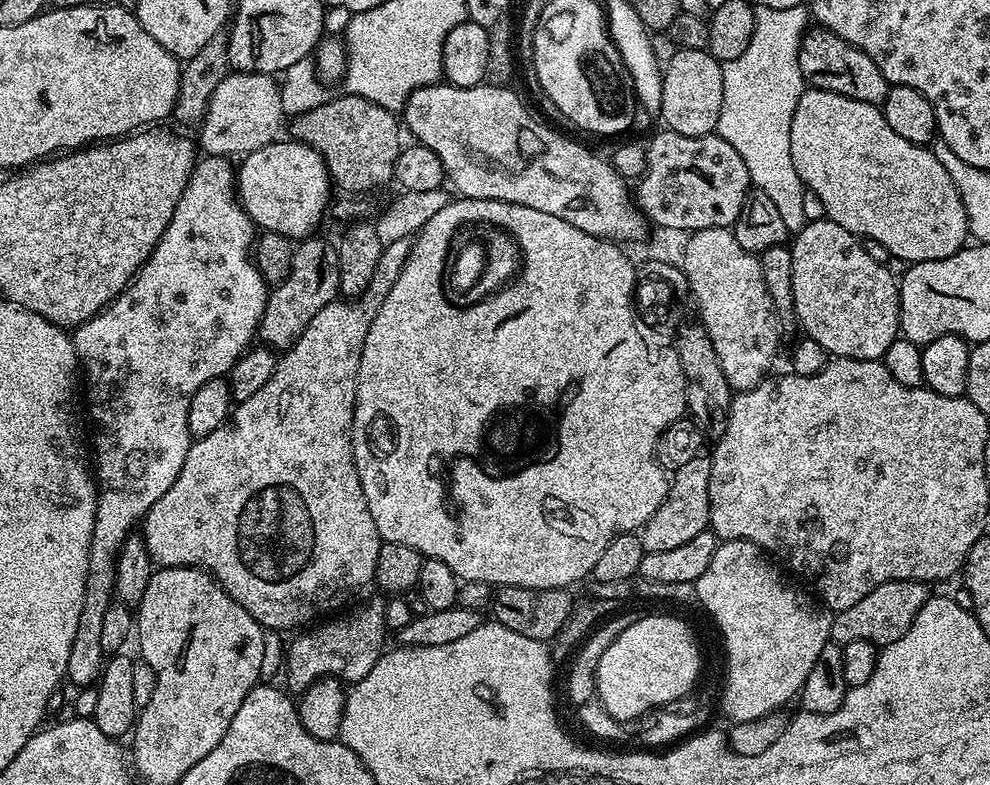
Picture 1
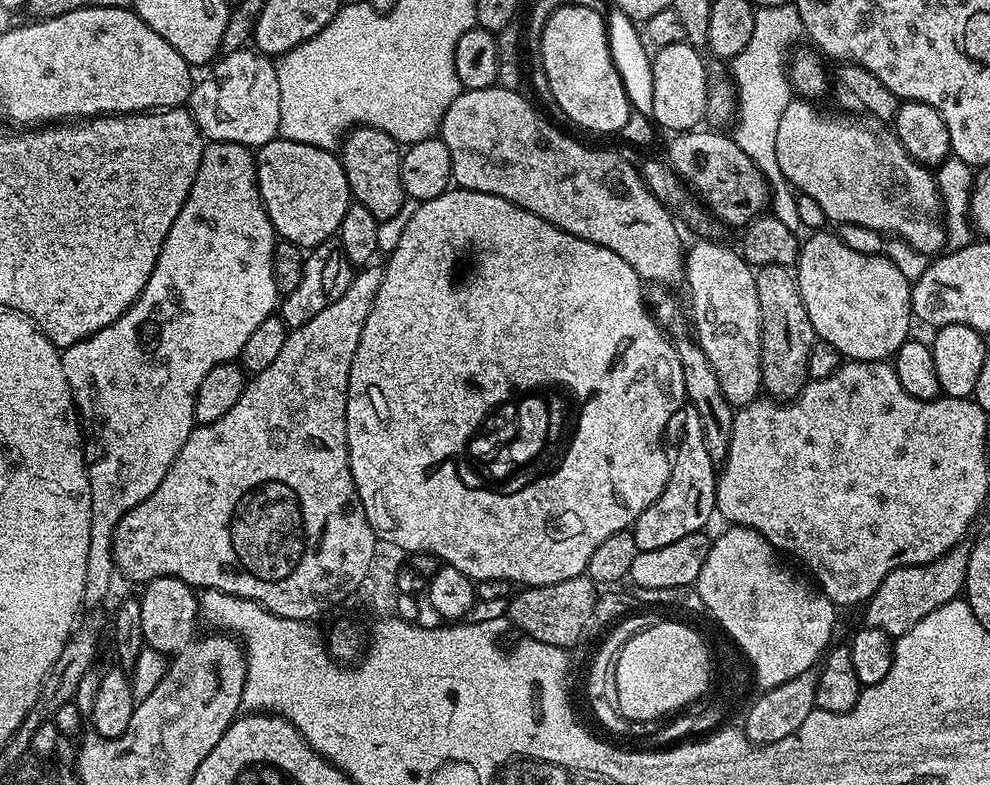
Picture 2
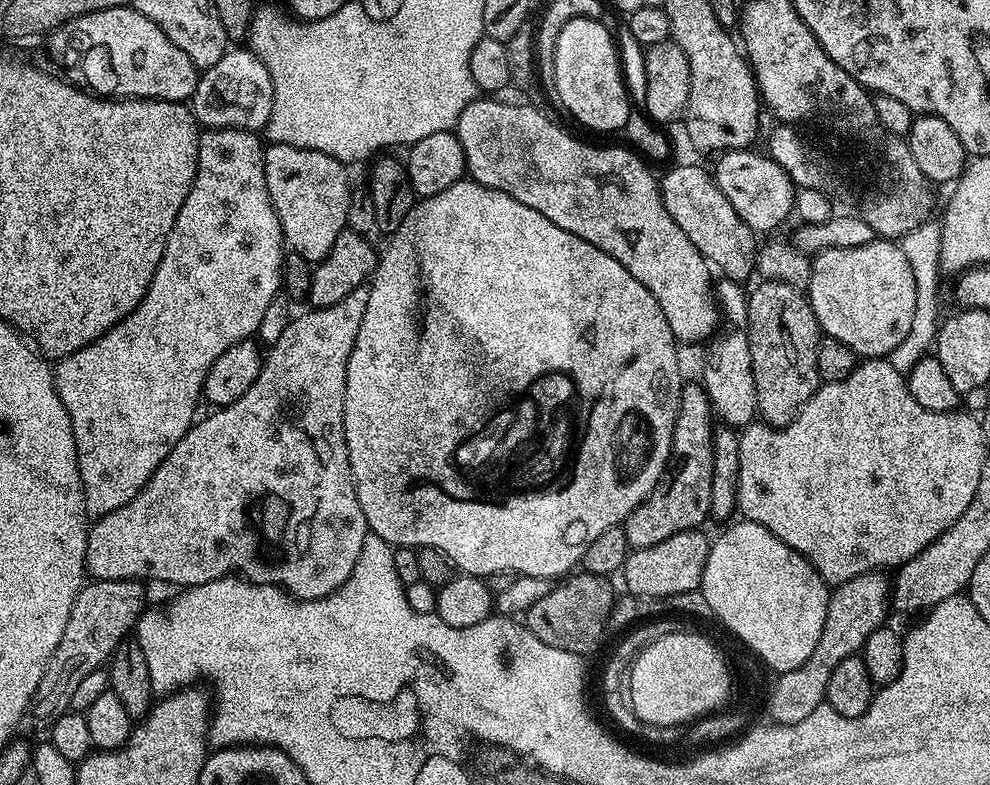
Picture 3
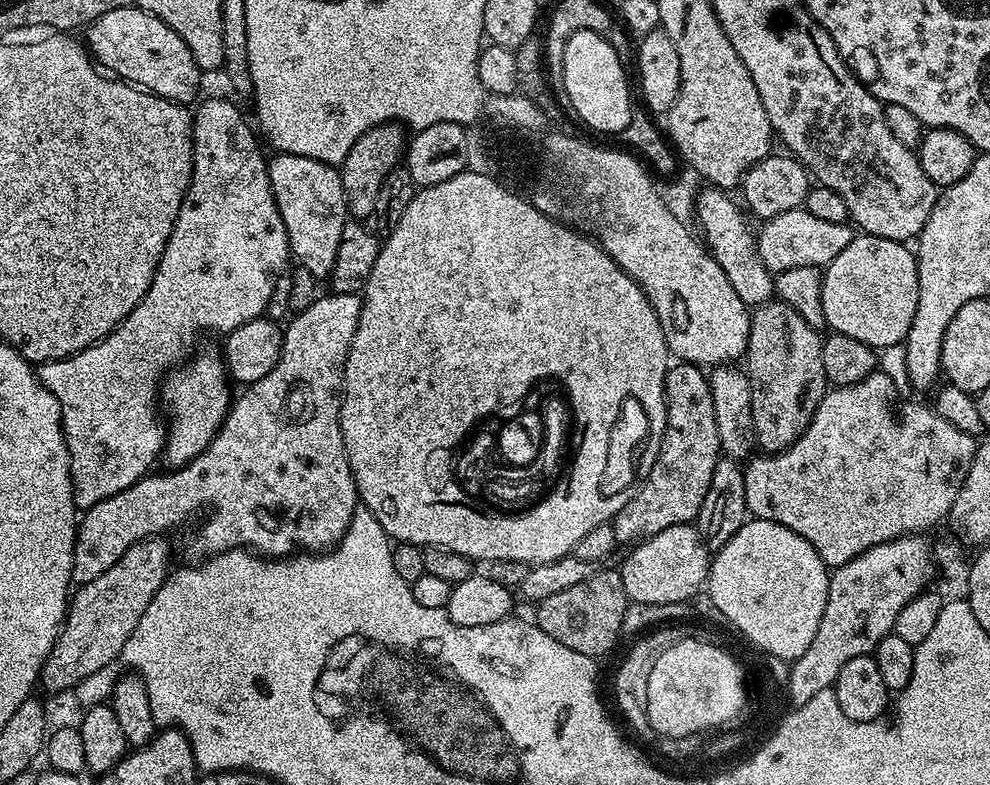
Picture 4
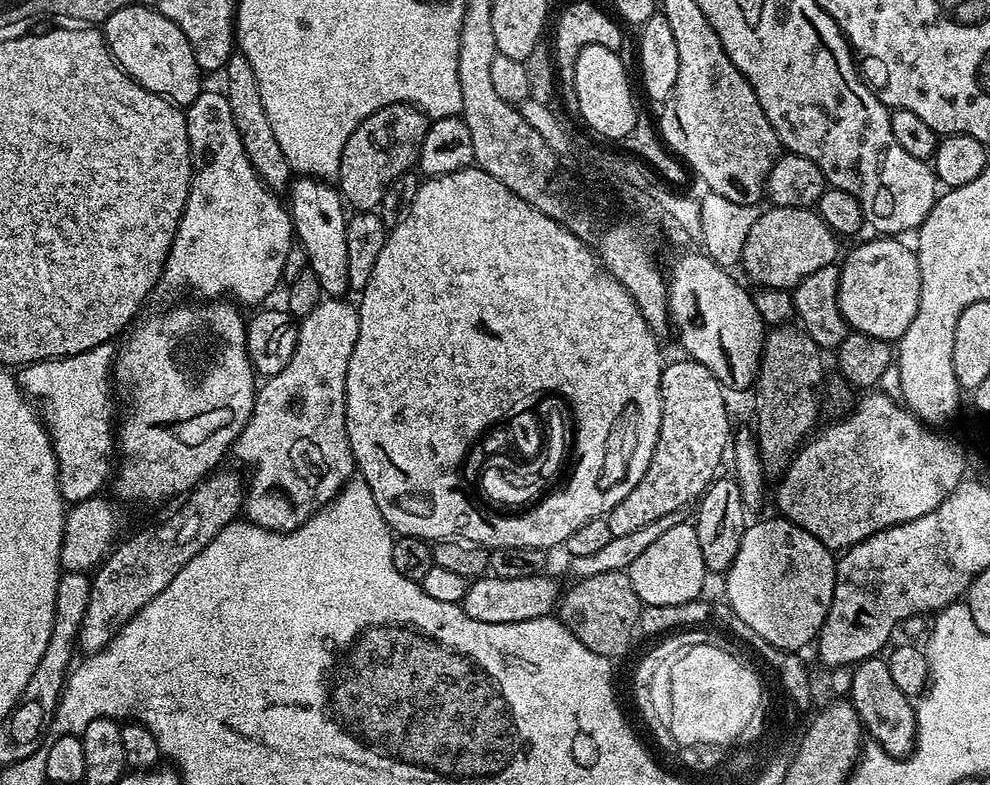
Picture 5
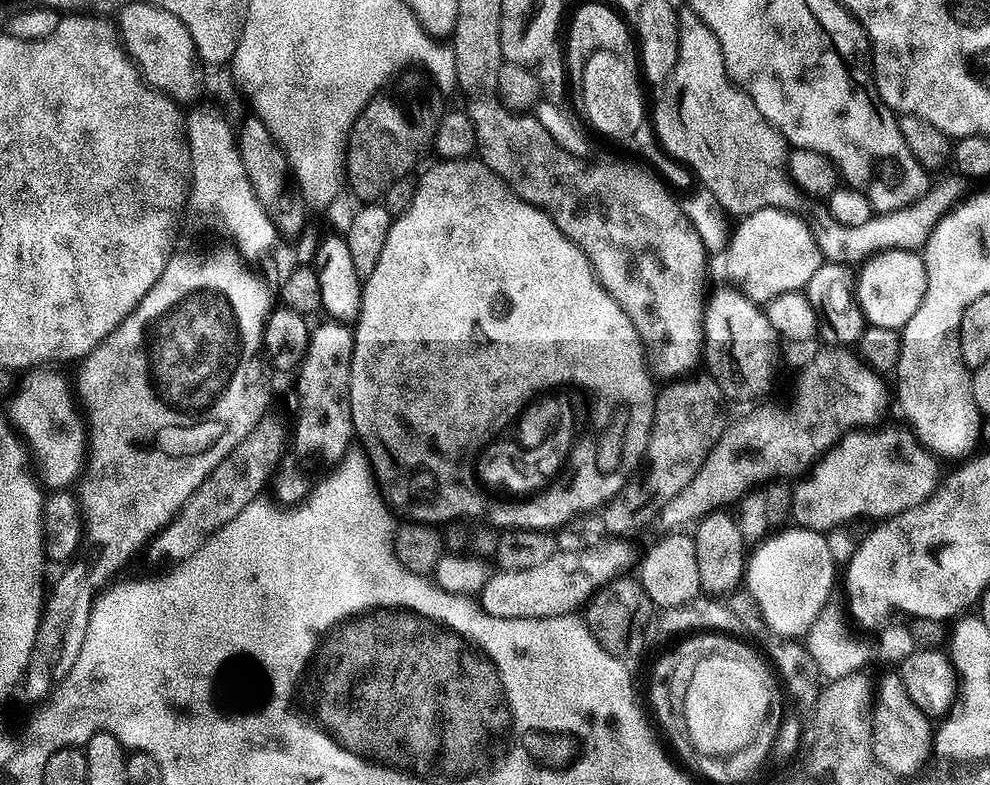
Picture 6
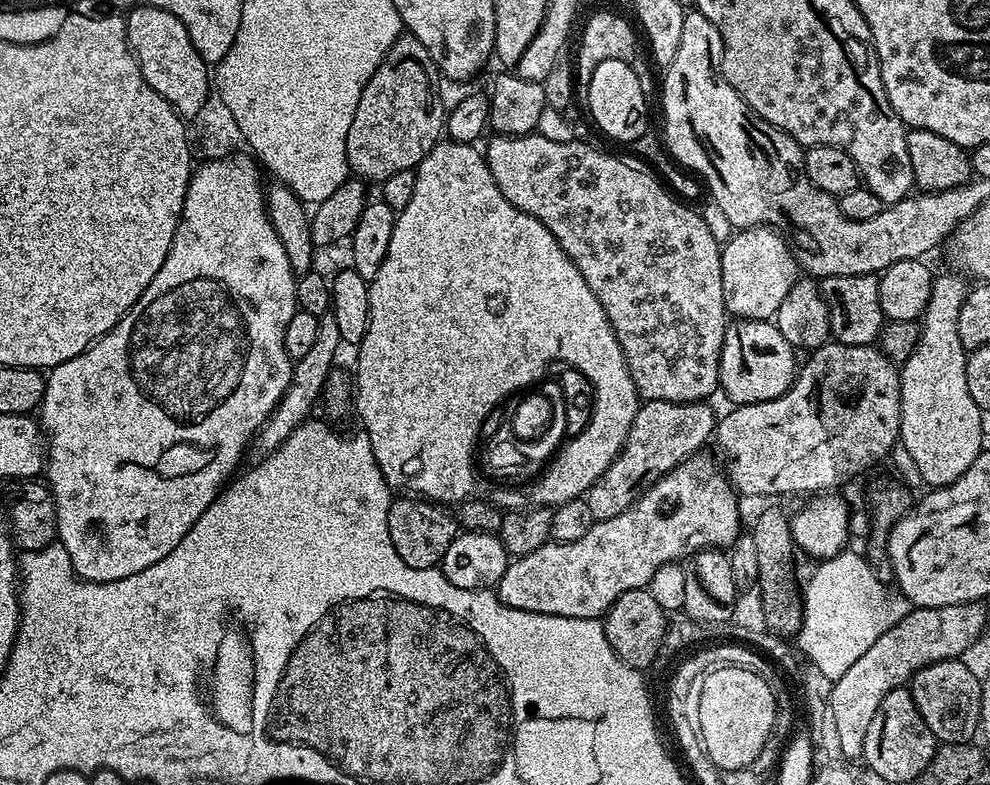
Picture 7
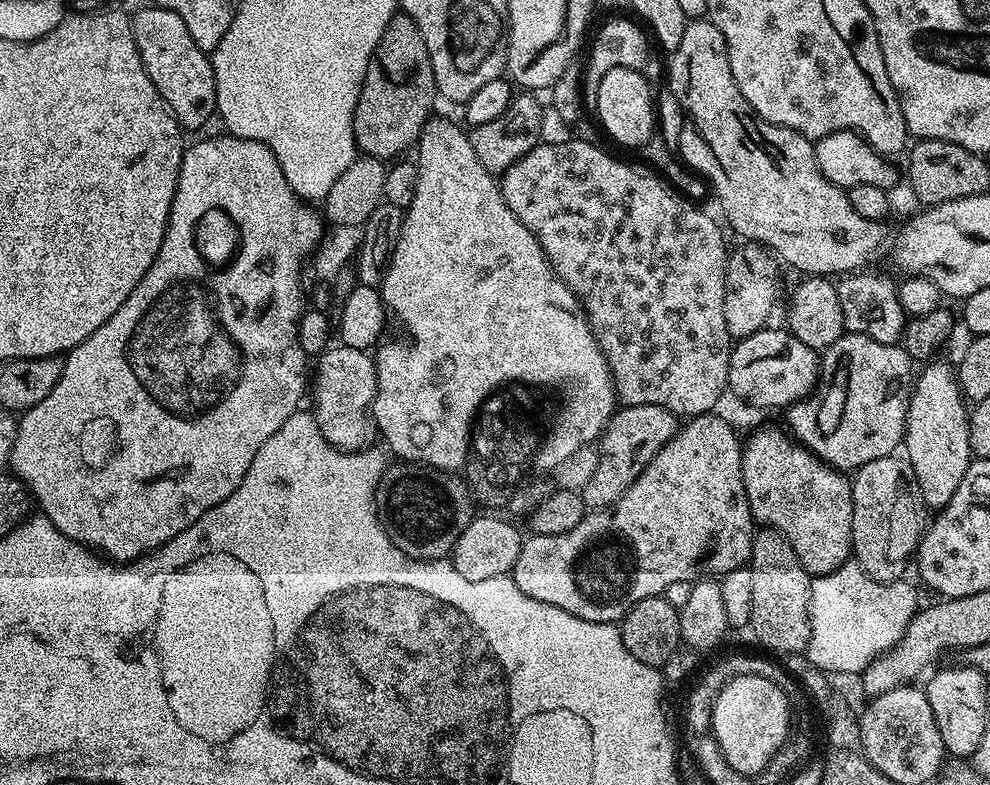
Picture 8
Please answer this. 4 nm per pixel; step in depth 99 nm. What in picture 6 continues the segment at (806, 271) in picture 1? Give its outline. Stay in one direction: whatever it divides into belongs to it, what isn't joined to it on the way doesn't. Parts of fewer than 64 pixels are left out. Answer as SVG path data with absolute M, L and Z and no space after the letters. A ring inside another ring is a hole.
M895 248L878 252L859 265L856 301L868 324L903 330L906 322L914 318L918 306L922 306L922 294L926 294L926 266L919 251Z

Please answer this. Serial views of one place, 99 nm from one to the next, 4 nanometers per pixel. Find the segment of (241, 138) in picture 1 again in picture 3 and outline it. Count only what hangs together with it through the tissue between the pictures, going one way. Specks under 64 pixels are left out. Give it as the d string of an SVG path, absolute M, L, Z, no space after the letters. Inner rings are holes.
M232 46L214 66L203 69L196 81L196 89L190 101L192 115L197 125L205 129L237 128L259 133L267 129L270 110L274 102L274 86L270 82L270 70L247 47Z

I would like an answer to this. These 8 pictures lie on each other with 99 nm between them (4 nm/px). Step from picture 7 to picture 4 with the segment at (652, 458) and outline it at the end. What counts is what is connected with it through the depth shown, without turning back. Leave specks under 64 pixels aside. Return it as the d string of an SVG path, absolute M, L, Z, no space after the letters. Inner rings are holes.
M687 362L673 363L666 373L664 400L668 403L668 421L658 458L634 498L630 498L630 502L626 502L626 506L622 506L622 510L618 510L618 514L610 521L614 538L620 546L635 546L641 540L648 540L675 524L692 524L700 513L706 490L710 490L710 477L714 475L714 466L722 459L718 442L718 422L714 422L714 398L705 369Z

